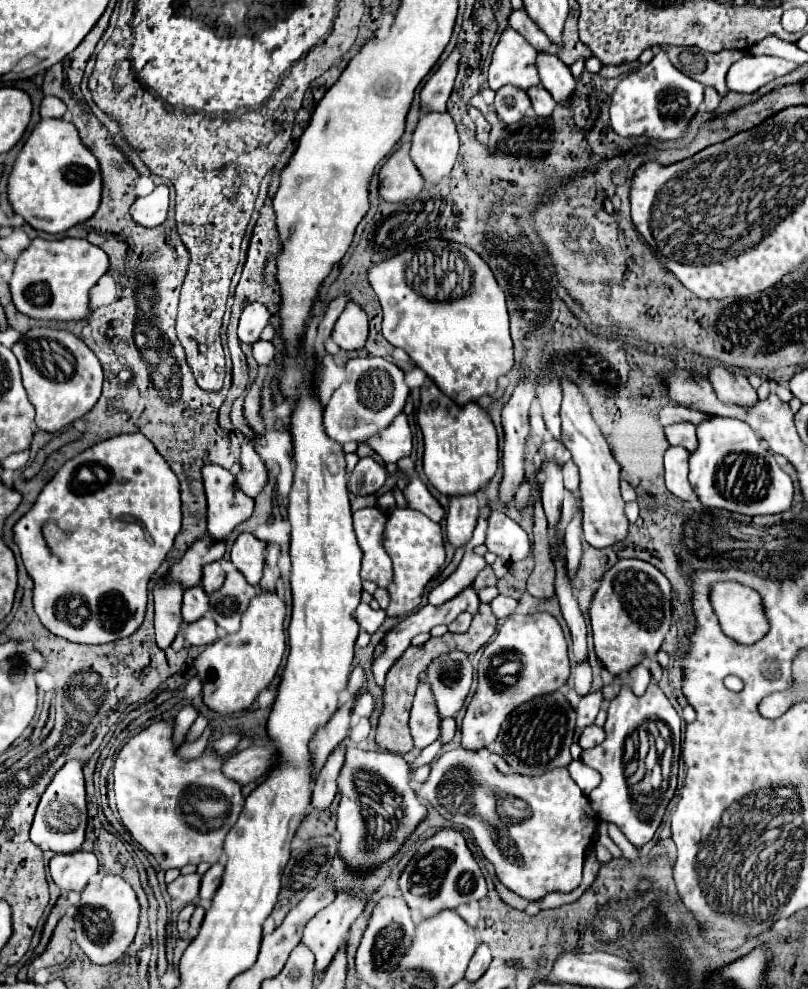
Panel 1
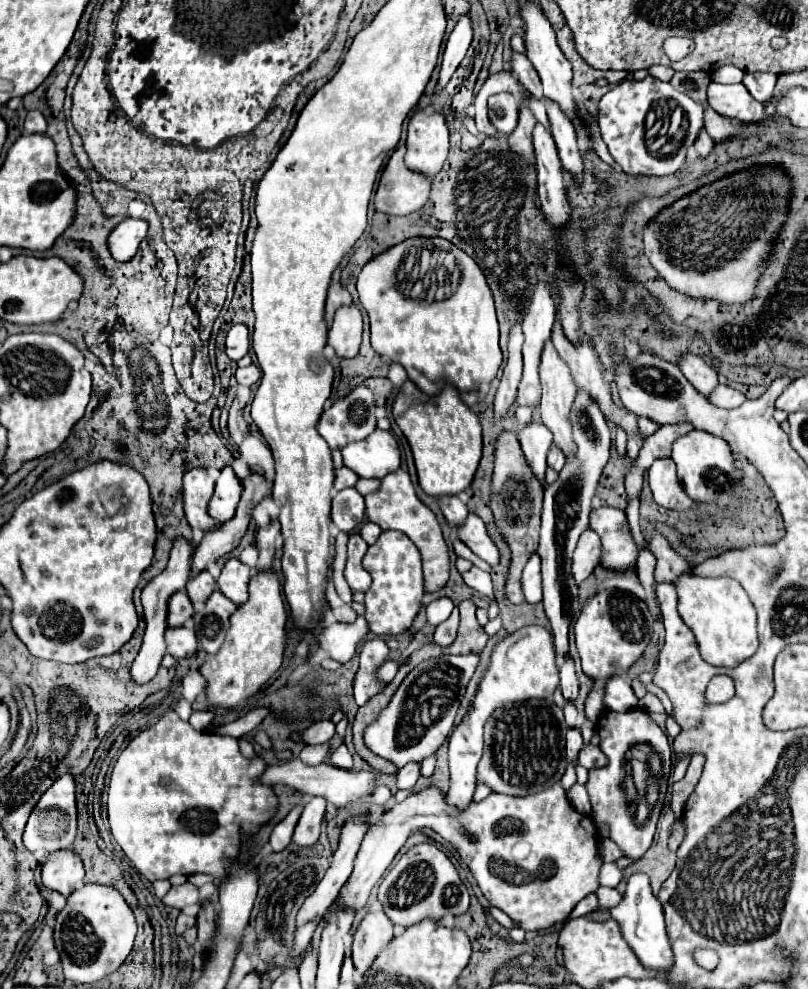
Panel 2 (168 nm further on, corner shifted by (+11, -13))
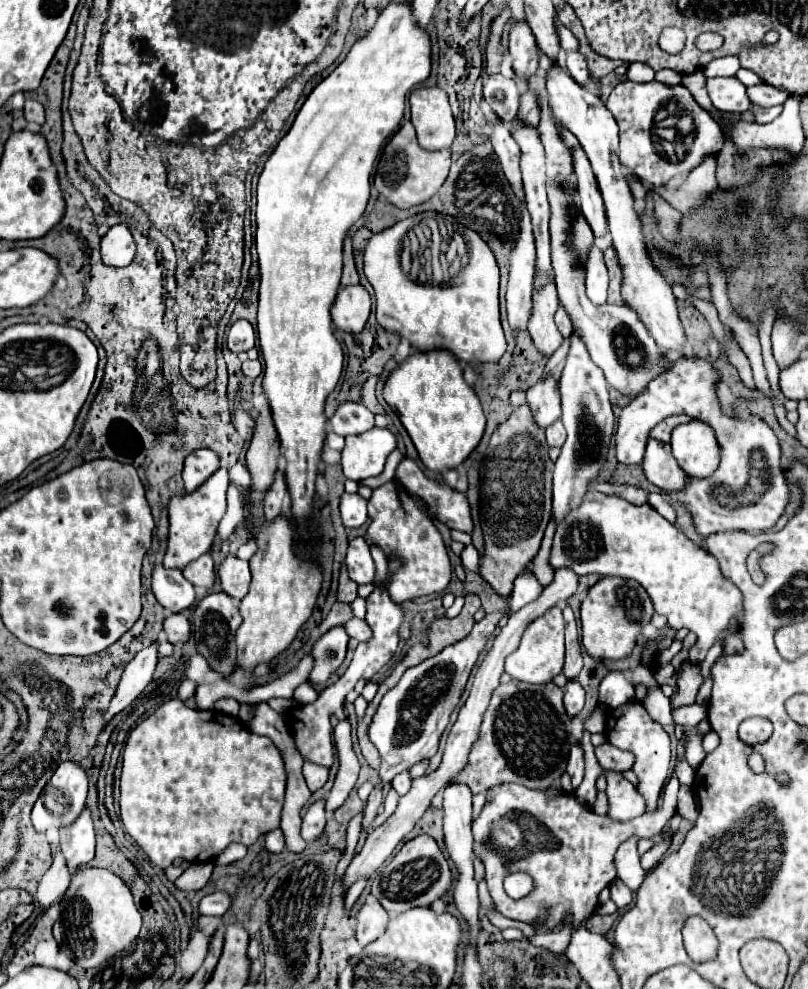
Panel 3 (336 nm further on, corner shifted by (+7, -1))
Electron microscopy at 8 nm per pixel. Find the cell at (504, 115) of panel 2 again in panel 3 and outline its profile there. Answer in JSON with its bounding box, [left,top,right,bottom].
[484,74,520,122]

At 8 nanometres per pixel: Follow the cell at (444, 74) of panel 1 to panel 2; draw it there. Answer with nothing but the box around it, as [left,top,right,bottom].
[438,14,472,86]

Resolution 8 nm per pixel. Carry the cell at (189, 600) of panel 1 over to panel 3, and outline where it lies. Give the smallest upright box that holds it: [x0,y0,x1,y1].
[152,566,196,612]

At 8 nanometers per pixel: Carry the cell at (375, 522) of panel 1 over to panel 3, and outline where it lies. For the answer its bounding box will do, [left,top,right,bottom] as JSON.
[346,536,376,584]

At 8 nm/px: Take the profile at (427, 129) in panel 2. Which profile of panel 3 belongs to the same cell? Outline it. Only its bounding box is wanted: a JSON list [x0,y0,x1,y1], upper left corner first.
[410,88,454,150]

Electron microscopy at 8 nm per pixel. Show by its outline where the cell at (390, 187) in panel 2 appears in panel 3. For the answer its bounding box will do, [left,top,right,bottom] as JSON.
[374,122,450,208]

